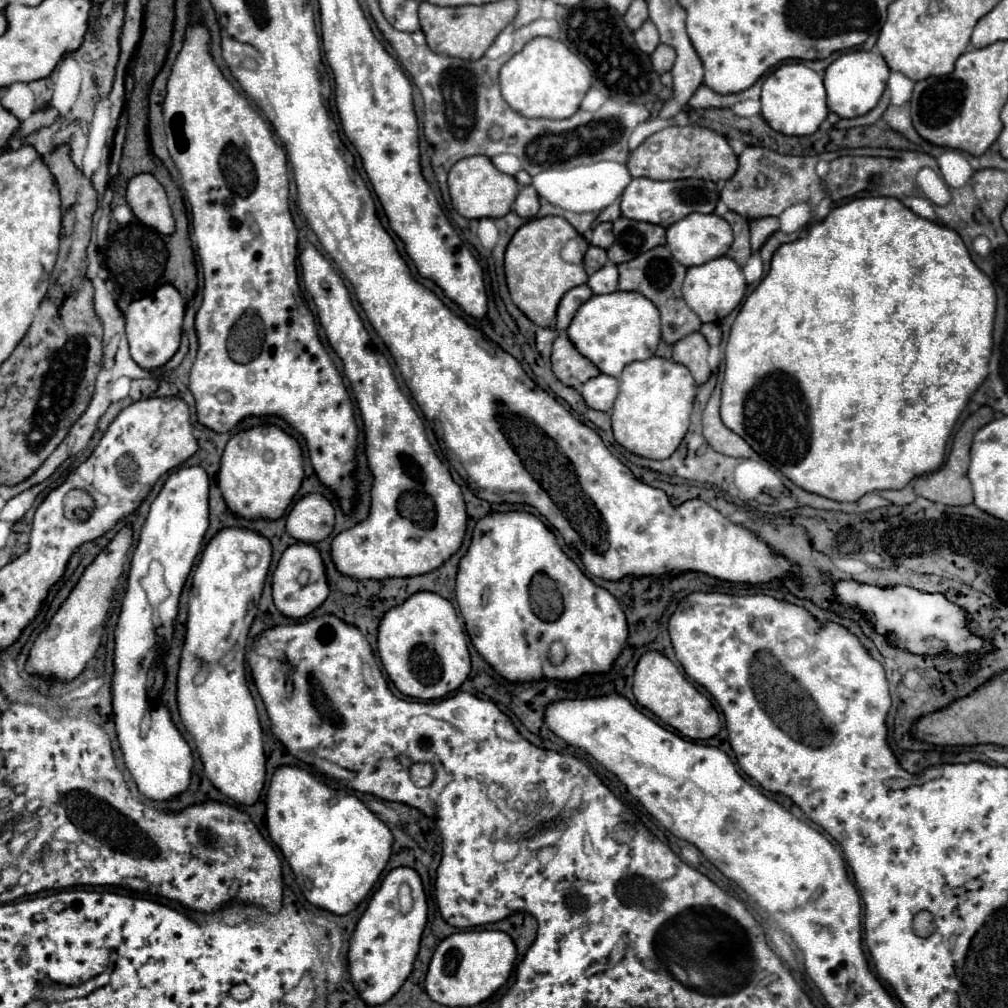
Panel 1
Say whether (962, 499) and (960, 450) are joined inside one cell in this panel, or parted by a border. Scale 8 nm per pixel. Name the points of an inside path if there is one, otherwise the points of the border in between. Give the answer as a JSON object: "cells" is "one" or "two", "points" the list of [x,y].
{"cells":"one","points":[[956,475]]}

